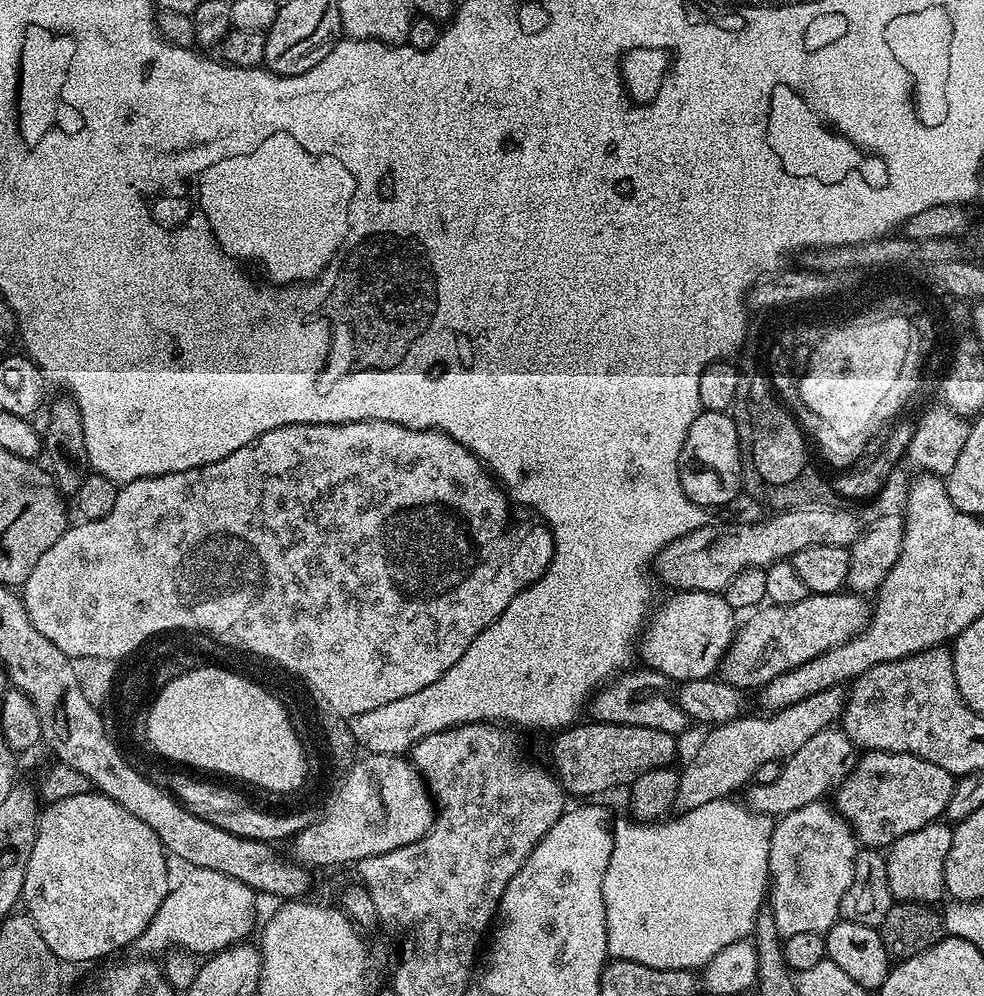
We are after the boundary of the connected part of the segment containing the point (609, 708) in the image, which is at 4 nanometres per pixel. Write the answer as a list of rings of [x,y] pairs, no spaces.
[[[640,666],[637,672],[625,671],[611,679],[591,697],[591,719],[601,724],[625,724],[646,726],[650,730],[662,730],[679,737],[690,727],[688,715],[678,706],[674,695],[673,681],[647,666]]]

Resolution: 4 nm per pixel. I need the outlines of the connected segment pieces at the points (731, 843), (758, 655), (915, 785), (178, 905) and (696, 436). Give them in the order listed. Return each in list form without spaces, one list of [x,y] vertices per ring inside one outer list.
[[[735,799],[715,800],[706,802],[706,806],[698,806],[689,812],[679,813],[675,818],[665,819],[663,822],[629,822],[627,819],[617,819],[614,824],[612,837],[612,857],[604,875],[604,905],[606,906],[606,942],[608,954],[612,960],[629,960],[638,962],[642,966],[650,966],[658,970],[689,970],[703,969],[726,946],[739,940],[747,940],[755,930],[755,919],[766,904],[766,893],[770,888],[768,874],[768,859],[770,858],[770,838],[774,827],[771,816],[761,816],[752,812],[743,803],[735,804]]]
[[[841,590],[830,594],[818,594],[813,592],[802,602],[794,602],[794,606],[778,606],[768,604],[759,610],[753,611],[748,621],[741,623],[736,629],[736,635],[732,637],[732,644],[726,650],[718,669],[719,679],[732,684],[741,690],[759,690],[769,684],[774,678],[818,658],[818,654],[826,654],[838,646],[842,646],[850,638],[854,638],[868,625],[870,619],[870,604],[863,595],[851,590]]]
[[[865,751],[852,773],[834,789],[834,807],[847,820],[861,845],[883,849],[902,834],[939,821],[947,813],[957,777],[905,752]]]
[[[193,867],[180,881],[173,883],[168,897],[158,906],[158,914],[137,938],[134,948],[140,954],[164,954],[172,948],[184,948],[197,954],[215,954],[239,944],[256,924],[257,893],[242,882],[218,870]]]
[[[701,411],[700,416],[694,418],[694,426],[690,426],[686,434],[680,455],[680,485],[686,498],[705,510],[728,504],[742,492],[738,431],[728,412]]]

